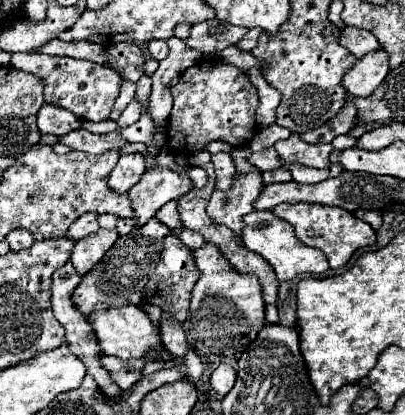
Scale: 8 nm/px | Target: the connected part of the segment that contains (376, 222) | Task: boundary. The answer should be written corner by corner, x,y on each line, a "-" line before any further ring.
356,210
354,216
364,220
364,222
368,222
374,230
378,230
380,224
382,224
382,214
378,210

